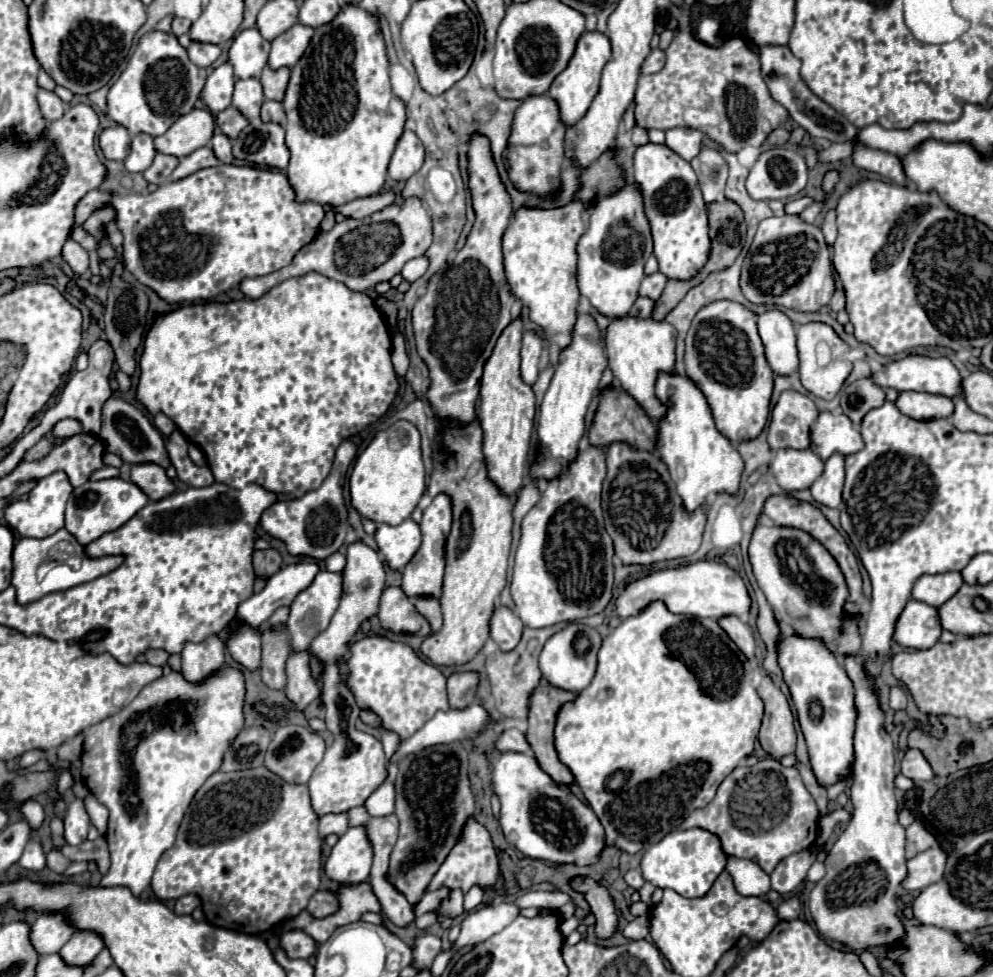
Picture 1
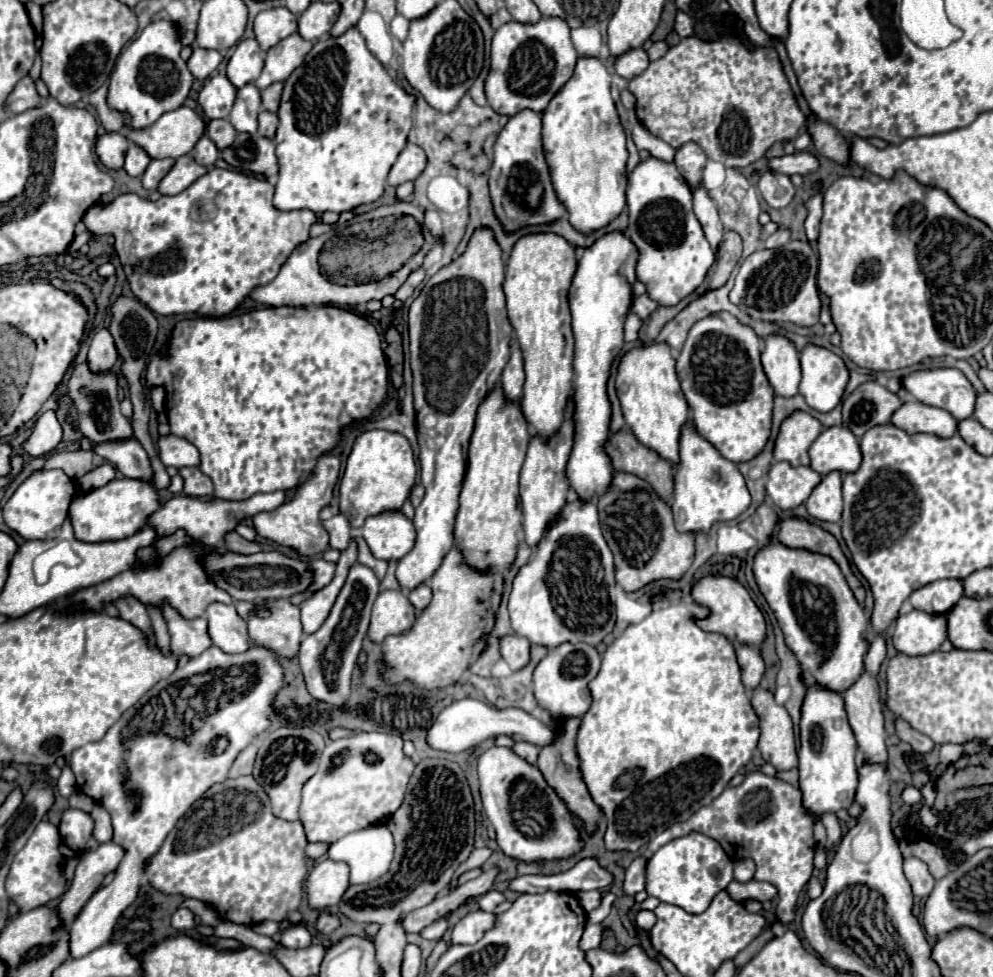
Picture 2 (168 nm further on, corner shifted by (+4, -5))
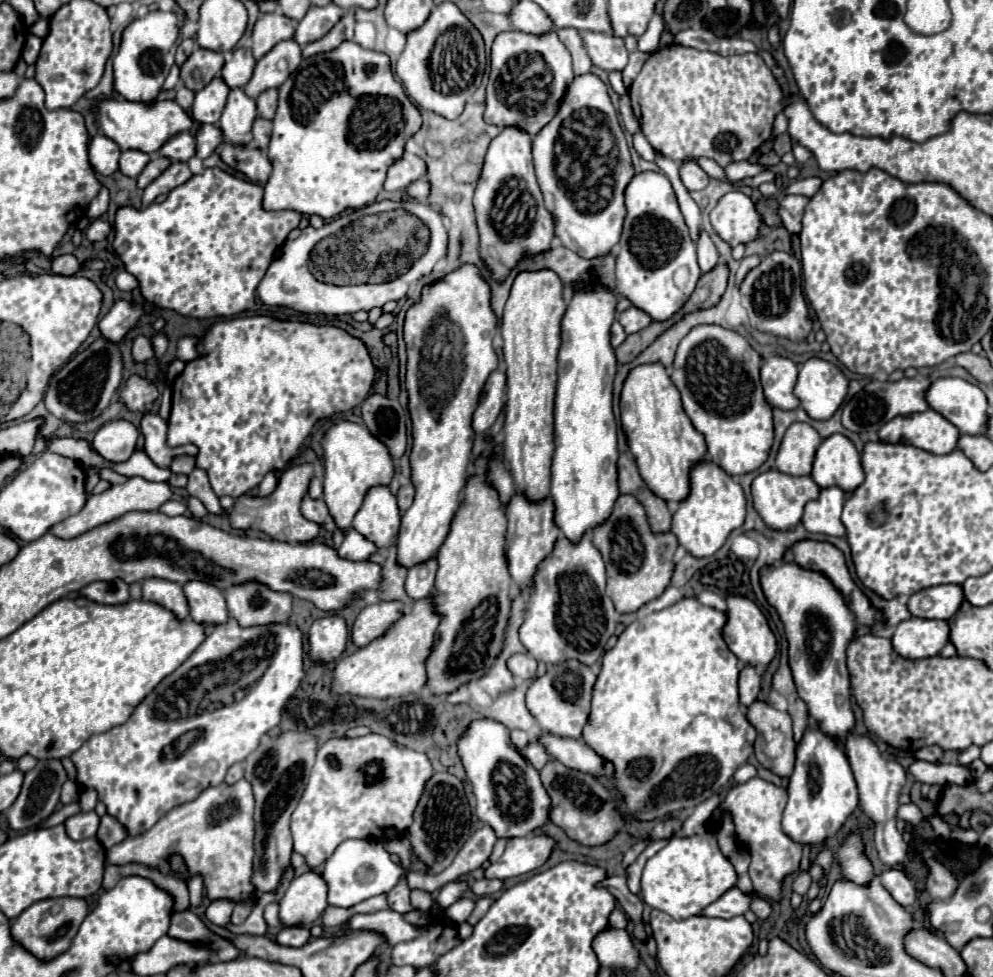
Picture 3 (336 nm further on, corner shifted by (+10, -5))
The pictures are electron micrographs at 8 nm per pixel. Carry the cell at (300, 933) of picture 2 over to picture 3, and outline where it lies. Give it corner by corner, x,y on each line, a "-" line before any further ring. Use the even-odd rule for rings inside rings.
287,927
281,929
277,935
277,943
281,947
303,947
311,939
311,933
307,927

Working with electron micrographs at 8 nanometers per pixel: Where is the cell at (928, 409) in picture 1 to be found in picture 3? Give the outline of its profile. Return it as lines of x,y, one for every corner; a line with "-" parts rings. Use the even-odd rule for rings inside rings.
927,409
925,413
895,417
893,421
885,423
877,435
879,441
905,443
935,455
947,455
955,451
961,437
959,429
933,409

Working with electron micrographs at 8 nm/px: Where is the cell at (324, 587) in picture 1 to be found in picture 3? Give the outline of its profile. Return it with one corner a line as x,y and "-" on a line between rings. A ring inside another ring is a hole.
341,421
331,425
323,439
321,449
325,455
325,475
323,475
323,501
327,503
329,515
335,525
345,533
351,529
351,521
359,511
367,489
375,485
389,485
393,477
393,459
385,445
377,441
369,429
363,425

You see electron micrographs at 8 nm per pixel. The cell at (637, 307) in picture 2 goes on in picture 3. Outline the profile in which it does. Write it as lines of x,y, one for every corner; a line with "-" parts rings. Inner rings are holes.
629,307
629,309
627,309
627,311
623,311
617,319
619,319
619,323
623,325
623,329
625,329
625,333
627,333
627,335
637,333
637,331
645,329
645,327
651,323
649,315
647,315
647,313
643,313
643,311
641,311
641,309
637,309
637,307

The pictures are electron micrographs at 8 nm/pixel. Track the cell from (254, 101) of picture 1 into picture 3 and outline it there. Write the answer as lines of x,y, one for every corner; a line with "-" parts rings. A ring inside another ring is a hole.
233,89
227,97
227,105
219,121
223,139
231,145
249,145
253,139
251,127
255,117
257,117
255,99
247,97
243,89

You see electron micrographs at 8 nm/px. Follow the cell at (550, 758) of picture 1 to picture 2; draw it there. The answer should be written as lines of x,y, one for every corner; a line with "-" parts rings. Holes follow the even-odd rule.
569,717
567,721
561,721
557,725
557,739
551,745
545,745
539,751
537,767
543,773
545,781
567,803
567,809
573,815
579,815
585,821
587,831
593,831
595,823
597,823
597,817
599,817
599,807
593,803
593,799
591,799
591,795
587,791
587,785
583,783
581,773
579,773
579,761
577,761
577,753
575,753
575,733
577,733
577,729
579,729
579,719
577,717

